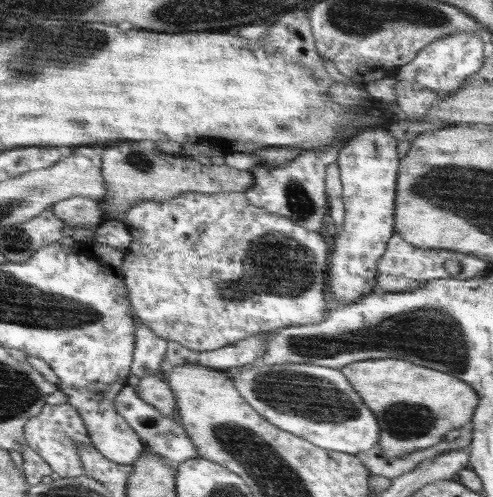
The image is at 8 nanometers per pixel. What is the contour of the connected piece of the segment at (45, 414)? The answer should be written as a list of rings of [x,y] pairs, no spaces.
[[[67,403],[45,405],[38,416],[28,420],[23,432],[27,445],[48,462],[53,472],[62,478],[84,475],[84,469],[82,469],[82,463],[79,462],[76,450],[78,450],[78,445],[91,445],[91,439],[80,413],[72,406]]]

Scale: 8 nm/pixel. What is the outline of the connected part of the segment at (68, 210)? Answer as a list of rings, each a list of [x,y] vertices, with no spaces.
[[[71,196],[53,204],[52,210],[70,227],[82,227],[95,231],[100,221],[105,219],[99,203],[85,196]]]

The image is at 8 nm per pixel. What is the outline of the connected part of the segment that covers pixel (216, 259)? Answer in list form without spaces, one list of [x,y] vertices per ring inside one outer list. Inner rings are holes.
[[[186,192],[170,200],[144,200],[126,212],[124,222],[134,239],[125,251],[124,262],[121,266],[124,283],[127,284],[129,290],[130,304],[137,318],[140,318],[140,322],[148,326],[156,336],[166,341],[174,340],[191,351],[216,350],[230,342],[236,342],[260,332],[268,334],[282,327],[316,324],[316,322],[322,322],[329,314],[330,310],[326,309],[324,290],[330,251],[320,232],[306,230],[303,226],[298,226],[292,220],[284,218],[282,214],[270,214],[262,208],[248,204],[244,192],[216,192],[216,194]]]

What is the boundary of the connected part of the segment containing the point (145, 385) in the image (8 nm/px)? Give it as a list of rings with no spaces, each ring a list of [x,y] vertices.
[[[151,375],[140,379],[136,395],[147,404],[154,406],[162,415],[177,414],[174,394],[170,385],[160,376]]]

